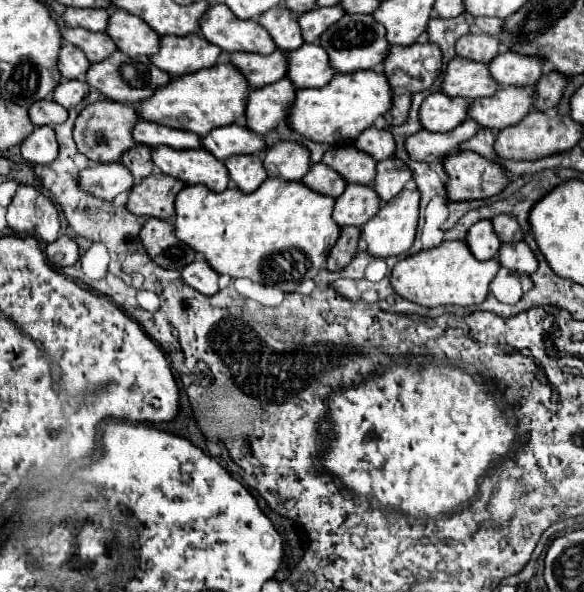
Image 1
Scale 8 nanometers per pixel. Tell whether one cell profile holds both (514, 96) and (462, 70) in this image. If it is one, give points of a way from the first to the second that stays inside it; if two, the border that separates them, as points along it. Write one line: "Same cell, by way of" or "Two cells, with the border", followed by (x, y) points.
Two cells, with the border (470, 100), (480, 99), (483, 97), (490, 97), (491, 95), (494, 95), (501, 87)

